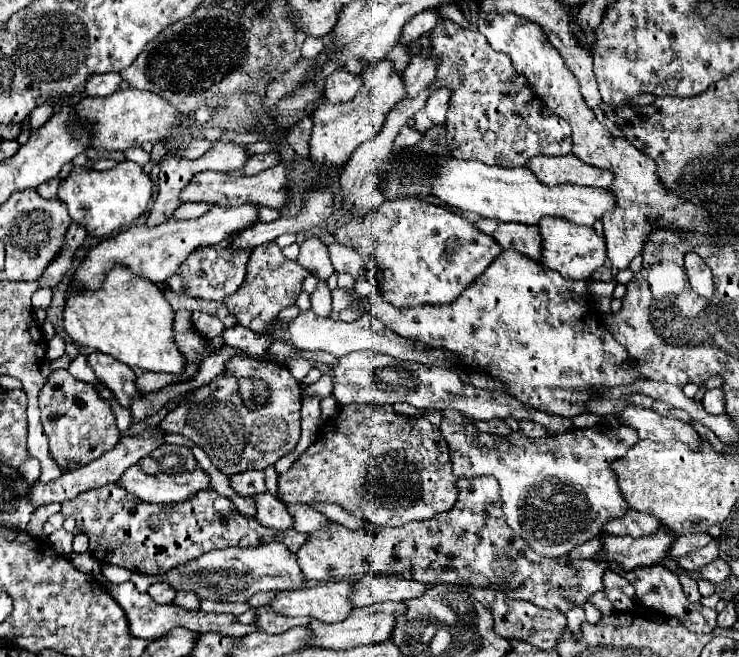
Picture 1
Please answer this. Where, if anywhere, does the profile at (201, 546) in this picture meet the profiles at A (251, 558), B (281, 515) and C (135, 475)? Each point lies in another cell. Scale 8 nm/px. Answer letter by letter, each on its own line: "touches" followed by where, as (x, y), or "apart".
A: touches (215, 549)
B: touches (271, 527)
C: touches (159, 502)

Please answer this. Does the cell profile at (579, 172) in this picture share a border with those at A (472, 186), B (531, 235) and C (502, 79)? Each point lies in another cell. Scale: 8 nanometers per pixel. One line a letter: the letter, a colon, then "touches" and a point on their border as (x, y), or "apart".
A: touches (562, 183)
B: apart
C: touches (547, 155)

